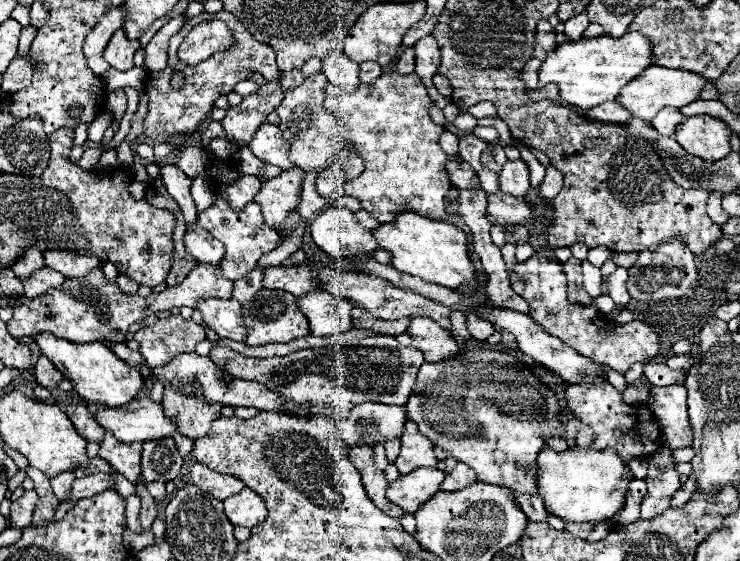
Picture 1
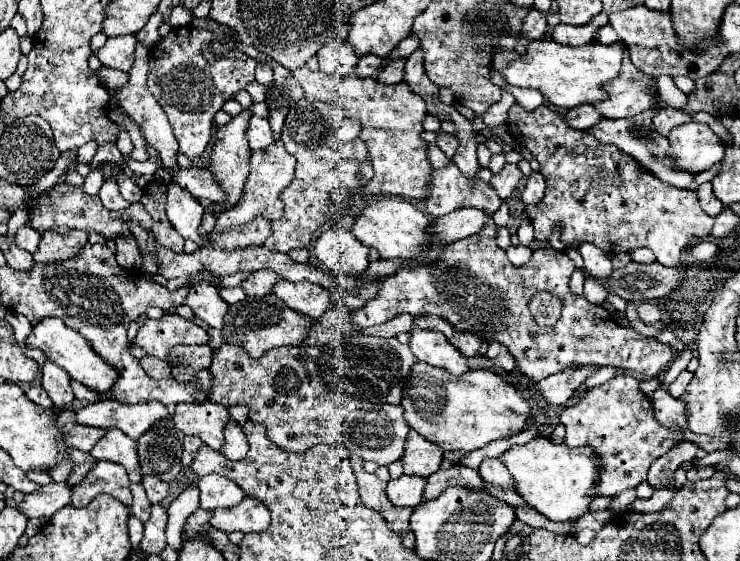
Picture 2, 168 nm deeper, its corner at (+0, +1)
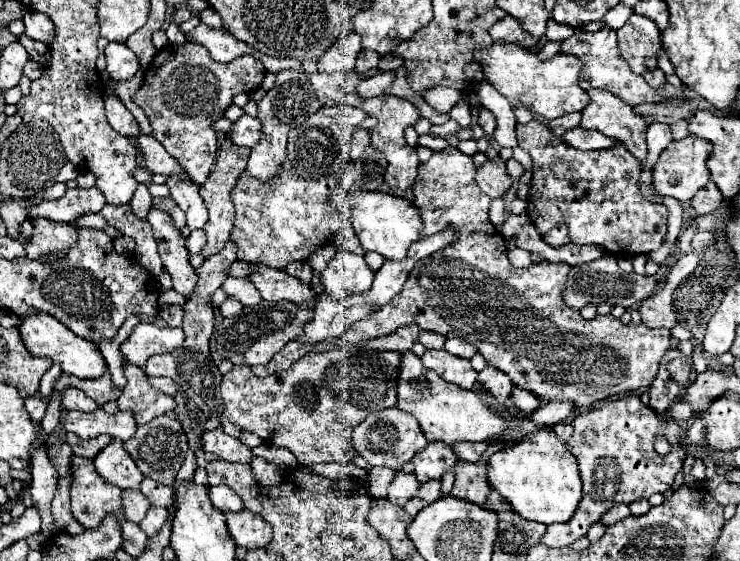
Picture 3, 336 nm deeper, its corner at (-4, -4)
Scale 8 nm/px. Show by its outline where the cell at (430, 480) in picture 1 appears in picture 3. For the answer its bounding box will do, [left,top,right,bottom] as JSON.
[388,468,420,506]

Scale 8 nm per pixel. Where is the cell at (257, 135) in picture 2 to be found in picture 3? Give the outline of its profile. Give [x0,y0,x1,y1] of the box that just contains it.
[228,114,262,148]

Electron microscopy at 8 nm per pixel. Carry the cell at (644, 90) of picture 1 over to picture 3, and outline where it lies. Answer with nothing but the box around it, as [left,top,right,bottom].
[582,88,646,154]

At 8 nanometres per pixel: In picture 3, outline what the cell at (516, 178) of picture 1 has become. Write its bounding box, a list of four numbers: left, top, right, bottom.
[476,158,512,198]

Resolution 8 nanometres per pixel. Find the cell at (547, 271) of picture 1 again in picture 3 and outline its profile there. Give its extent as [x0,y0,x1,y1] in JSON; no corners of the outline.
[344,146,670,410]

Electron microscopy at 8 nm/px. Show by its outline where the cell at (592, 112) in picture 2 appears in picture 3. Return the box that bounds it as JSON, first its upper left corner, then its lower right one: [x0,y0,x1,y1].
[546,112,580,136]

